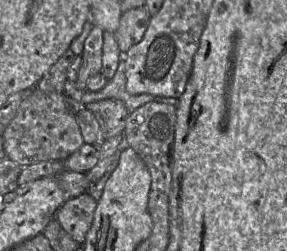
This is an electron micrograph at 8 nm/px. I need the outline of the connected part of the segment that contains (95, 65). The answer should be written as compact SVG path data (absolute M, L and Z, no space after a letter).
M93 25L91 32L84 42L84 50L81 54L82 64L75 83L75 91L81 92L87 89L87 82L92 76L102 71L103 30Z

